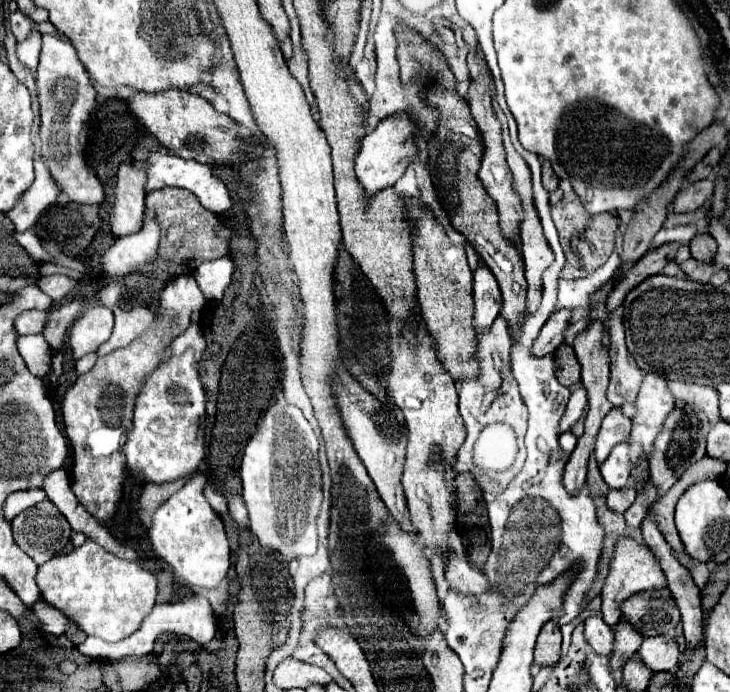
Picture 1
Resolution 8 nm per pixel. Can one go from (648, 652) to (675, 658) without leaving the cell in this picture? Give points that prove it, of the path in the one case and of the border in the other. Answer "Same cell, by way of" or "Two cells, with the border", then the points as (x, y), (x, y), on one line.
Same cell, by way of (661, 655)

